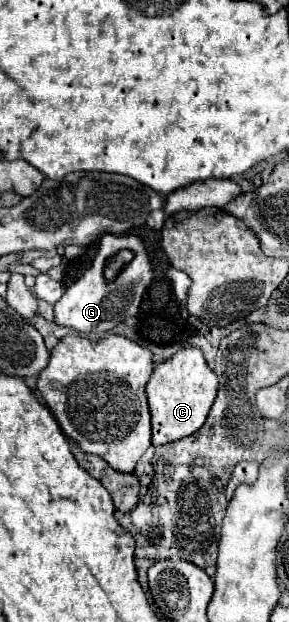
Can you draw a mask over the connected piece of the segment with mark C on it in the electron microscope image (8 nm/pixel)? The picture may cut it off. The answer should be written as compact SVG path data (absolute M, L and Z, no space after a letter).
M187 347L177 351L167 361L155 365L155 371L145 387L145 393L151 413L153 445L159 447L199 431L217 395L217 375L205 363L201 349Z

